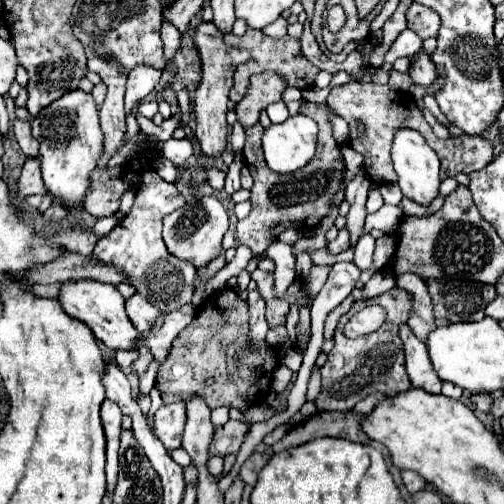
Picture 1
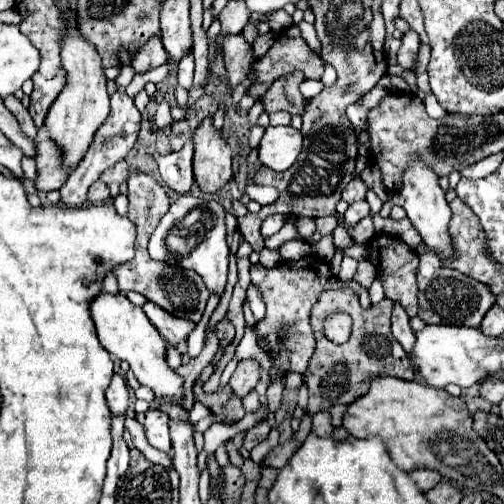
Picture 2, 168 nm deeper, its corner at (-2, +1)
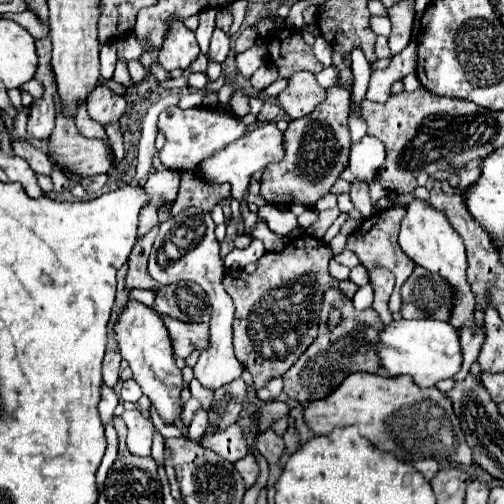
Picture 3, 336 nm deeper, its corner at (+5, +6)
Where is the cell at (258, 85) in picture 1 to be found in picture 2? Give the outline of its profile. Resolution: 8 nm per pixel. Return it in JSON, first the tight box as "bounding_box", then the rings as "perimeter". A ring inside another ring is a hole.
{"bounding_box":[263,71,307,115],"perimeter":[[[293,71],[291,75],[285,75],[281,79],[277,79],[271,87],[271,91],[267,91],[263,99],[263,107],[267,113],[275,113],[275,111],[287,111],[291,115],[303,115],[305,113],[305,105],[307,99],[301,95],[299,85],[305,81],[301,71]]]}

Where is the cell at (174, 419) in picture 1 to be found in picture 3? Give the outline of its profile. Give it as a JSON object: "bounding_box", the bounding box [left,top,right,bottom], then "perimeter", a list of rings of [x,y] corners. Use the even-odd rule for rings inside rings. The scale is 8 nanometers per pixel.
{"bounding_box":[122,410,154,456],"perimeter":[[[124,410],[122,414],[128,426],[128,450],[136,456],[150,456],[152,440],[154,440],[154,424],[150,418],[144,418],[140,410]]]}

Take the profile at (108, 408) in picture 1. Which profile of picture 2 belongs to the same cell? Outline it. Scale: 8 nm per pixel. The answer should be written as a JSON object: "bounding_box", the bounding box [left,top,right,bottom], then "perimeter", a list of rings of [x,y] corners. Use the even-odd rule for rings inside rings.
{"bounding_box":[106,373,129,415],"perimeter":[[[114,373],[111,382],[106,389],[106,400],[109,403],[111,413],[123,415],[127,411],[129,403],[129,390],[124,378]]]}

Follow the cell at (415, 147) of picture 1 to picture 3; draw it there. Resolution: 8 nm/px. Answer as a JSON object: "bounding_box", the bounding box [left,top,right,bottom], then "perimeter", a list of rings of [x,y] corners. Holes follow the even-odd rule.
{"bounding_box":[400,198,476,328],"perimeter":[[[414,198],[406,206],[406,216],[402,220],[400,228],[400,246],[402,250],[422,268],[430,272],[438,272],[444,276],[452,288],[454,288],[454,308],[452,308],[452,318],[450,324],[456,328],[462,326],[474,326],[474,308],[476,308],[476,298],[466,282],[466,252],[462,238],[454,232],[452,224],[448,218],[444,218],[444,212],[436,210],[430,202],[422,198]]]}

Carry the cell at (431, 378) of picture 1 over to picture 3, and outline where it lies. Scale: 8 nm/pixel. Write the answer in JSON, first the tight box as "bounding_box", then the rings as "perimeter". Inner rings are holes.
{"bounding_box":[368,268,394,324],"perimeter":[[[386,268],[370,270],[368,274],[370,274],[370,284],[374,288],[374,304],[372,304],[372,308],[380,314],[384,324],[390,324],[392,314],[388,310],[388,300],[390,300],[390,294],[394,290],[394,276]]]}

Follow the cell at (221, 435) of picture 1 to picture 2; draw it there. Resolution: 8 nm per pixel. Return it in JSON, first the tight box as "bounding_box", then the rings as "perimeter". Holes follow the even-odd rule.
{"bounding_box":[243,421,271,451],"perimeter":[[[263,421],[263,423],[255,425],[255,427],[251,427],[251,429],[247,431],[247,435],[245,435],[245,443],[243,443],[243,447],[245,447],[247,451],[251,451],[257,443],[261,443],[261,441],[267,439],[269,431],[271,431],[271,425],[269,425],[267,421]]]}

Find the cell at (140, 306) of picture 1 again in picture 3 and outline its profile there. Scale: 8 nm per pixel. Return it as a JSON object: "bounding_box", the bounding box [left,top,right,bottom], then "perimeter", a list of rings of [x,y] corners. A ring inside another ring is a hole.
{"bounding_box":[160,316,208,358],"perimeter":[[[160,316],[164,326],[170,332],[172,338],[172,348],[178,358],[188,358],[194,348],[204,350],[208,346],[208,324],[190,324],[190,322],[180,322],[172,320],[168,316]]]}

